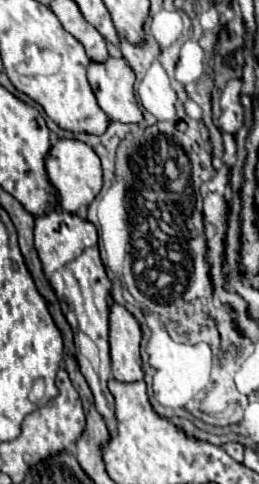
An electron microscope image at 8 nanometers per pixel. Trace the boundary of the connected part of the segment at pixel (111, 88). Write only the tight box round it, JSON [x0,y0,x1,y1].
[88,57,144,123]

